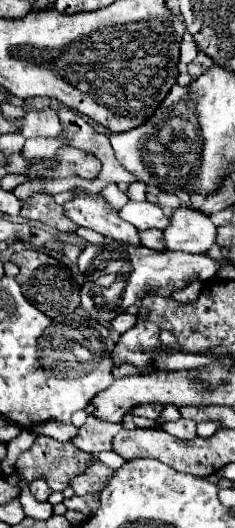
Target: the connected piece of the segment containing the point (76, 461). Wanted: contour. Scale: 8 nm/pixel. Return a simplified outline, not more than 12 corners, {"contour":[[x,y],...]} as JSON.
{"contour":[[38,436],[16,470],[62,492],[94,454]]}

